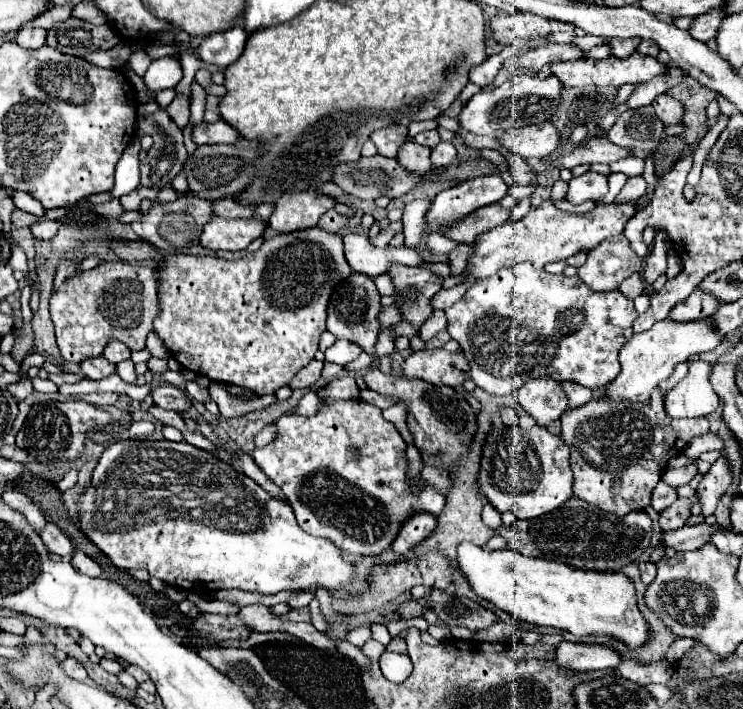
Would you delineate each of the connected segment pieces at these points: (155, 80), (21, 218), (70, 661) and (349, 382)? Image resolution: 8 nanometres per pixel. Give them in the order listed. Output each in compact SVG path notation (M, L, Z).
M159 57L149 65L143 81L149 91L157 93L161 89L175 87L181 81L181 77L183 77L183 67L177 57Z
M15 209L13 211L13 215L11 215L11 223L15 225L15 227L31 227L35 221L37 221L39 217L35 217L35 215L31 215L31 213L25 213L25 211L21 211L21 209Z
M68 657L61 664L63 670L73 679L84 680L88 677L85 668L74 658Z
M347 375L347 377L331 379L325 387L321 387L317 391L317 395L321 399L358 399L360 397L360 390L357 387L355 377Z

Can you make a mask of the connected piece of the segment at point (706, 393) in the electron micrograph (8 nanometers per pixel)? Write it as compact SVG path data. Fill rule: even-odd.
M693 361L689 365L689 373L667 391L665 411L671 417L705 417L717 409L719 397L707 381L709 371L711 363Z

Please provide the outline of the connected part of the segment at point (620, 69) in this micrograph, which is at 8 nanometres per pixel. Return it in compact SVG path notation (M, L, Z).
M637 51L627 57L627 59L617 59L617 57L607 57L607 59L575 59L575 61L565 61L565 63L559 63L559 65L551 65L551 71L553 75L565 85L565 87L587 87L587 85L595 85L595 87L601 87L601 85L613 85L613 87L621 87L625 83L631 83L631 85L639 85L639 83L645 83L653 77L665 77L667 71L669 71L669 65L663 65L659 63L655 57L645 57L645 55L639 55Z

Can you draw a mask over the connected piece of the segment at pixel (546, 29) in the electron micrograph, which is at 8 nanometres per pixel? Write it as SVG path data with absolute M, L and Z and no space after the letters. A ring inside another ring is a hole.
M499 13L491 19L491 37L501 43L513 43L515 39L537 39L545 37L553 31L575 31L575 25L571 23L561 23L561 21L551 21L545 17L537 17L531 13Z

